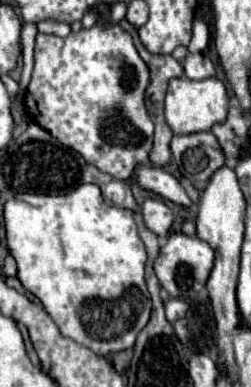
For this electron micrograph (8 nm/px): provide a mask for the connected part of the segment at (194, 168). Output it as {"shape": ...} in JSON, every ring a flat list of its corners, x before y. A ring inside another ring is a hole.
{"shape":[[211,131,173,135,171,153,183,175,197,185,205,185,207,179,211,179,211,175,225,165,223,149]]}

